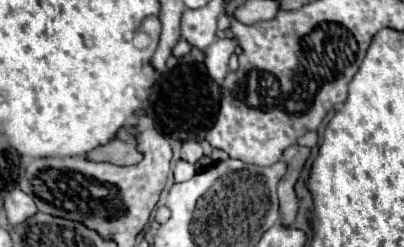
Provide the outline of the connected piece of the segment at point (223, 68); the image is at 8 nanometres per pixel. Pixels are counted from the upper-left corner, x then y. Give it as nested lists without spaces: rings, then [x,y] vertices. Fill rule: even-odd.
[[[217,39],[215,43],[211,43],[203,55],[205,55],[205,67],[207,67],[207,75],[211,75],[211,79],[215,79],[217,83],[223,81],[223,77],[229,73],[229,57],[235,51],[237,41],[235,39]]]

